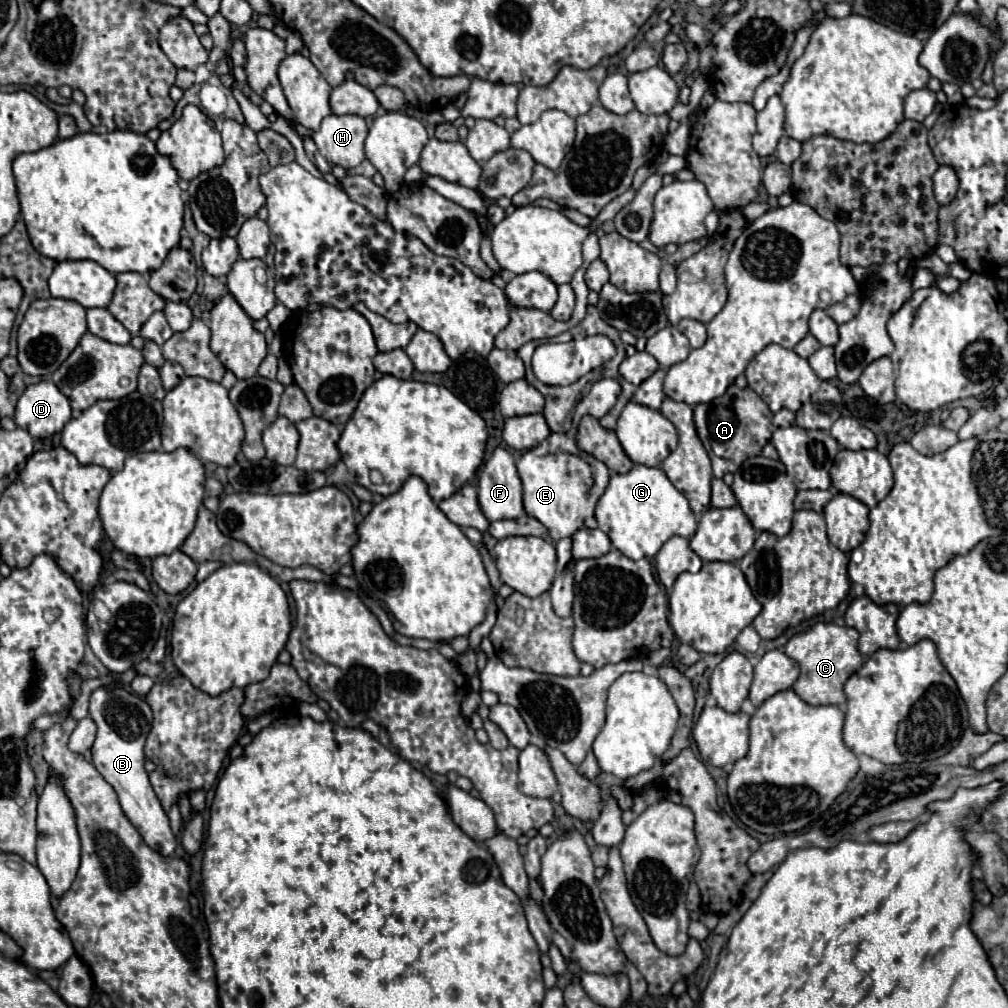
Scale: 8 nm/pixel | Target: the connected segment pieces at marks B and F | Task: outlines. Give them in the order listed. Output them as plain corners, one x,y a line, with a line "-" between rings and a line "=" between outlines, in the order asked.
101,687
91,693
89,699
89,717
97,723
97,739
93,743
93,765
103,775
107,783
117,791
119,803
127,819
137,827
143,841
157,851
159,855
173,855
177,849
177,839
171,833
167,813
163,811
153,787
149,783
149,775
143,767
143,743
151,729
151,707
143,697
137,697
127,687
=
497,447
479,473
479,507
489,521
515,519
525,515
523,489
515,457

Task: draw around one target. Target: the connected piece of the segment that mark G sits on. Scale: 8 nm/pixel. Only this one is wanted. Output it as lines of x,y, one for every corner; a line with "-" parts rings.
635,465
625,475
611,475
605,493
597,501
595,519
599,529
611,539
611,545
633,561
655,557
667,539
675,535
689,539
697,529
695,515
685,495
675,489
661,469
645,465

